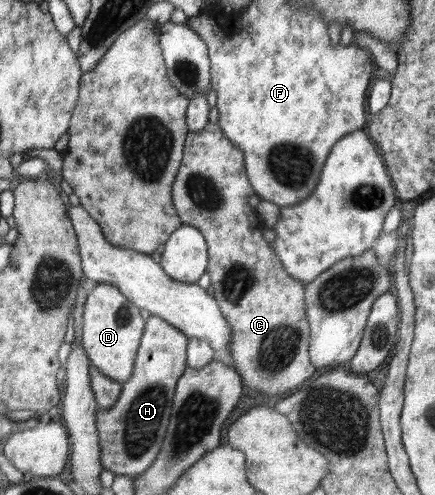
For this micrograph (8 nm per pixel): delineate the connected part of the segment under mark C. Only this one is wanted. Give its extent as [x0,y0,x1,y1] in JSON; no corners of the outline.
[172,122,316,398]

